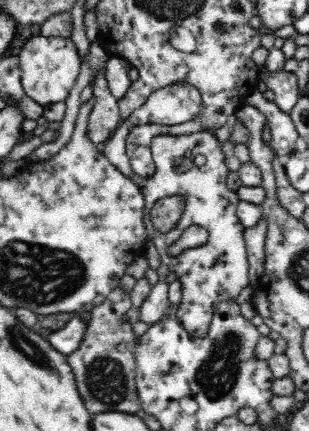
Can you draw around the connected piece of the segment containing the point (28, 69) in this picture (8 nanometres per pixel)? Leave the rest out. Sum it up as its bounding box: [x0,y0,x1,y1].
[19,36,81,107]

